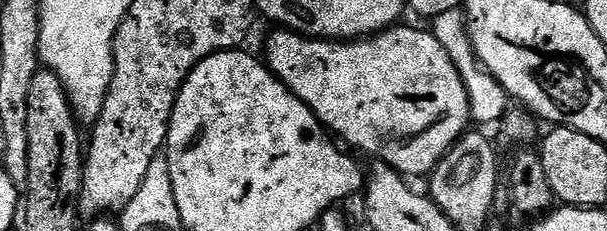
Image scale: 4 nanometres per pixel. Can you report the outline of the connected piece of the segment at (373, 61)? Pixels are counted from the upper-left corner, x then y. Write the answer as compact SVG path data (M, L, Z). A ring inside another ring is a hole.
M395 26L386 29L385 32L375 32L373 36L367 36L361 40L347 41L320 40L312 36L303 36L300 32L274 30L274 33L266 40L266 56L264 55L264 60L270 71L278 79L284 81L314 111L323 128L333 133L343 145L351 144L351 146L346 146L349 146L351 149L359 148L360 151L367 152L368 155L374 156L370 158L377 158L381 163L392 166L397 172L401 172L407 178L415 178L414 176L426 178L429 177L435 166L444 158L446 151L462 137L463 132L467 131L468 125L471 123L470 99L466 93L464 82L452 62L452 58L448 58L448 50L444 50L444 46L440 46L437 35L433 31L425 32L422 28L402 27Z

